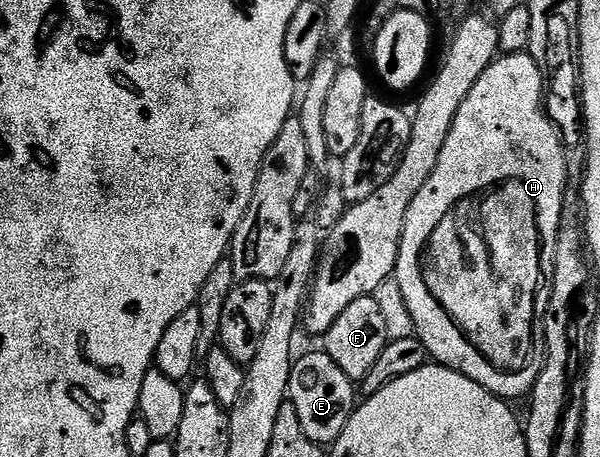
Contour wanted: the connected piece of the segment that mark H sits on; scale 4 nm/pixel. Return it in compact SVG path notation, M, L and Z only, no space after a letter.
M528 52L498 57L497 61L489 65L487 72L483 72L483 76L475 80L475 88L471 88L467 100L463 100L463 108L459 108L455 116L453 127L447 136L447 144L443 144L443 152L439 152L439 164L435 172L427 180L427 184L419 188L419 196L411 200L395 271L399 288L403 288L403 300L407 300L407 308L411 312L415 337L425 345L426 355L436 365L459 372L475 380L475 384L487 388L487 392L506 400L524 399L537 383L537 377L545 363L545 313L549 295L543 292L543 286L541 290L541 230L537 227L537 222L557 224L562 221L561 205L565 202L565 174L567 175L565 147L561 145L561 135L553 125L543 101L546 89L546 79L541 77L540 68Z

